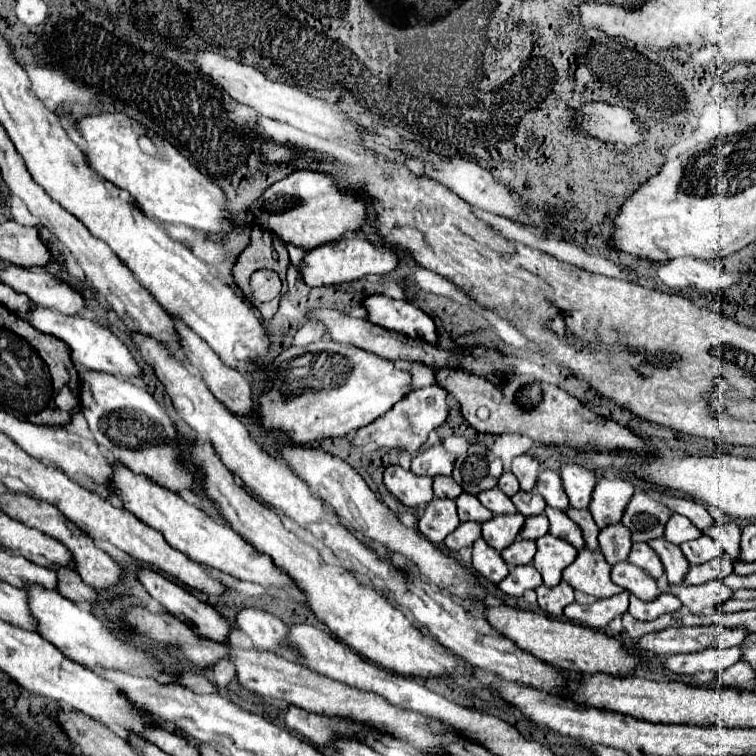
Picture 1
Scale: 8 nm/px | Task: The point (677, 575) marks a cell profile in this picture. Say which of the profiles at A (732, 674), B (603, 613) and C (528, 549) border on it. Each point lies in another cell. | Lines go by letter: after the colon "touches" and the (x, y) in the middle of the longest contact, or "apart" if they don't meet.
A: apart
B: apart
C: apart

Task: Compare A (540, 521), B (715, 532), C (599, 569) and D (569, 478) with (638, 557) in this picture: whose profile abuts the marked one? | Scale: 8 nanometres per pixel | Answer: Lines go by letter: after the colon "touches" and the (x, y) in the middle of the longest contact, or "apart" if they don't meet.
A: apart
B: apart
C: apart
D: apart

